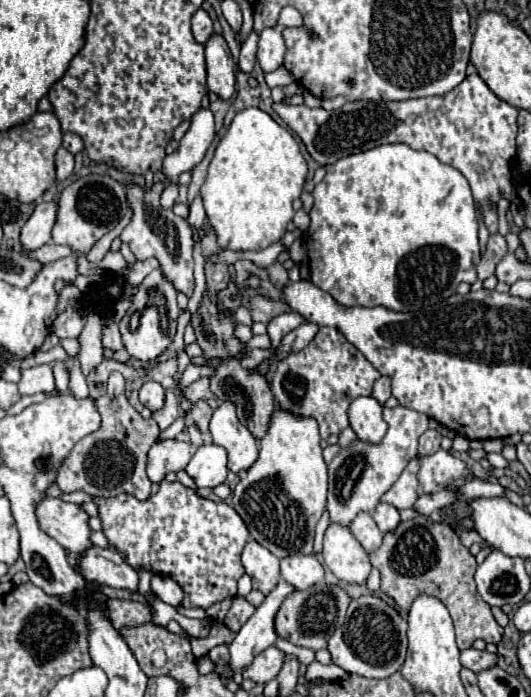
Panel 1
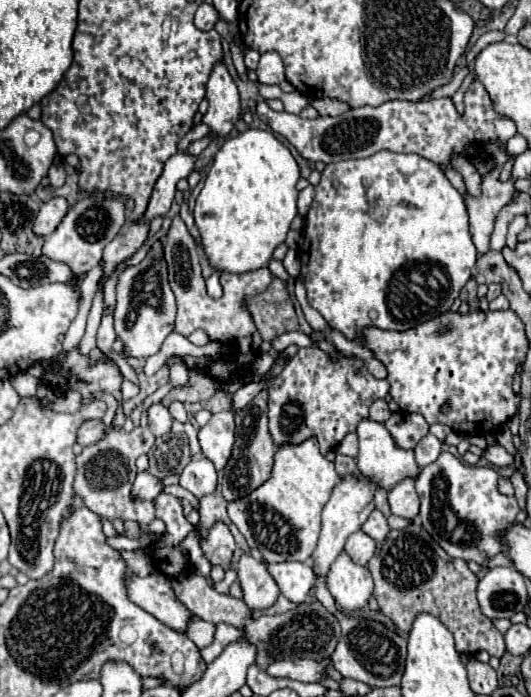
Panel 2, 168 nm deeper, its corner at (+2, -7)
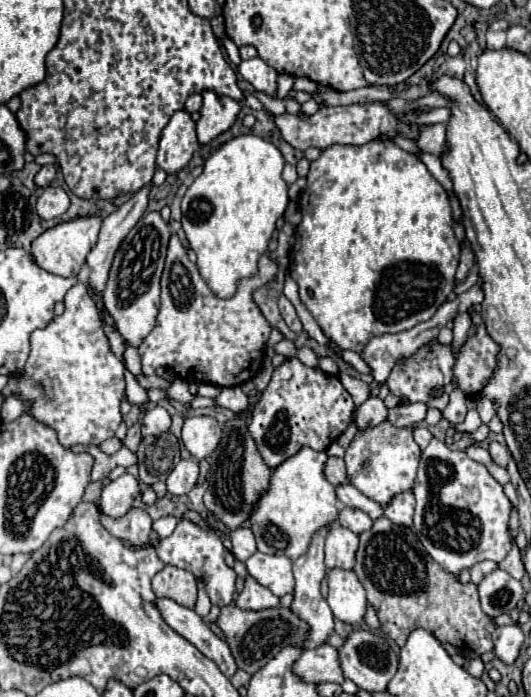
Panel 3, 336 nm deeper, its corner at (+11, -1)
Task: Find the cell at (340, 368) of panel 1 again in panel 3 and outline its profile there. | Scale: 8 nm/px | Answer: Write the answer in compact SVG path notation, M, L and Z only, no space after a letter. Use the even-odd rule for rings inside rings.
M288 358L274 370L268 388L262 392L248 432L270 470L294 456L302 446L326 450L348 428L354 412L350 394L342 388L336 376L304 366L298 358Z

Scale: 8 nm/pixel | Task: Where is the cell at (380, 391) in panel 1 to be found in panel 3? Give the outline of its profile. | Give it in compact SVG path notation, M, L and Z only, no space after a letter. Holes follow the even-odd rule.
M376 396L376 398L368 398L356 412L356 424L358 430L366 430L372 426L378 426L380 422L384 422L388 416L388 408L384 406L384 402Z

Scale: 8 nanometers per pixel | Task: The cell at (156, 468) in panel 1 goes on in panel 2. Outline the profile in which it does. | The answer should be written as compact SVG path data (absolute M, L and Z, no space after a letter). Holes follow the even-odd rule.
M149 470L137 474L137 480L133 484L133 498L155 500L155 496L159 496L161 492L163 492L163 482L155 478Z

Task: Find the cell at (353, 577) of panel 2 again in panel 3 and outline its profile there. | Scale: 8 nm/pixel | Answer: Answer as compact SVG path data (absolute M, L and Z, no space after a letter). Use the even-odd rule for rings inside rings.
M330 570L328 572L328 606L334 612L334 618L342 620L348 626L358 626L364 622L366 614L366 590L360 586L352 570Z

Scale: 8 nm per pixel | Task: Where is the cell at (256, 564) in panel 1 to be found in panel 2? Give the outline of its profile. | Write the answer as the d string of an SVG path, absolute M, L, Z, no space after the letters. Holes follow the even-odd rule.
M241 554L237 562L237 578L245 594L243 600L251 610L253 608L263 610L275 604L279 588L273 576L267 572L265 562L255 560L251 554Z

